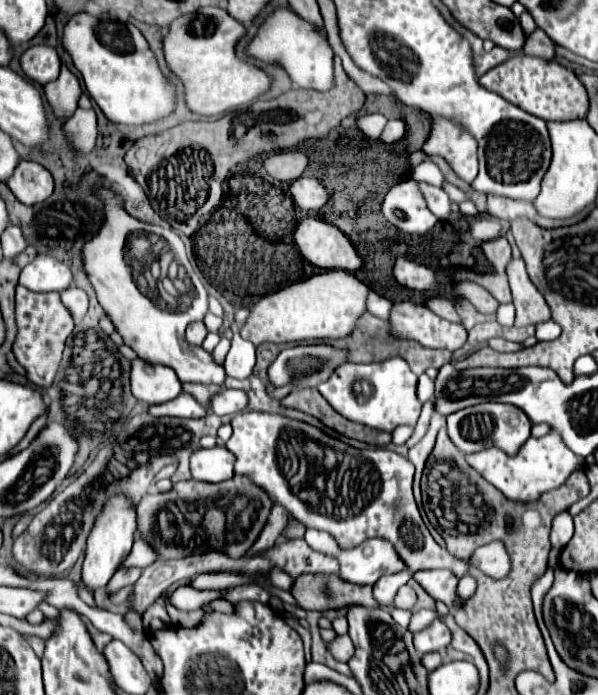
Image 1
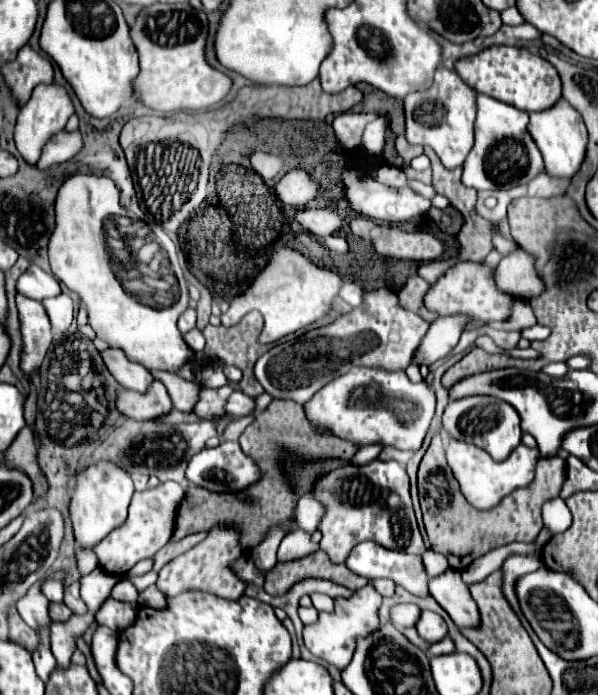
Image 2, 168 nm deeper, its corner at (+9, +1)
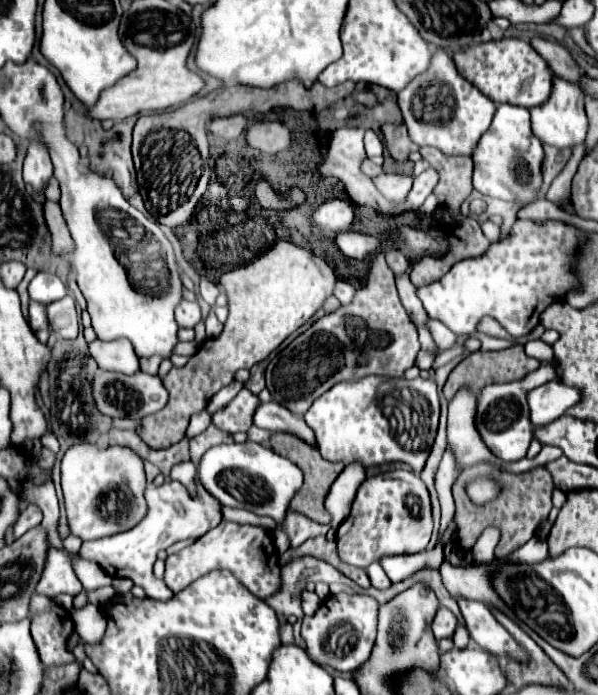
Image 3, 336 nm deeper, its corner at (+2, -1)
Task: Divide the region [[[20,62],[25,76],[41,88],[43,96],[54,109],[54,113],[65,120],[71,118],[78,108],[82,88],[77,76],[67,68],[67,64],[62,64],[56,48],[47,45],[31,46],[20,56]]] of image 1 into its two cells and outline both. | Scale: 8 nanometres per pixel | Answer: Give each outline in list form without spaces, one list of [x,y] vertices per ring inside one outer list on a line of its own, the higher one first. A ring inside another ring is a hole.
[[[31,46],[20,56],[20,67],[30,81],[41,87],[59,77],[62,62],[55,47]]]
[[[62,64],[59,77],[40,87],[43,96],[59,118],[71,118],[78,108],[77,104],[82,94],[79,82],[77,76],[67,68],[67,64]]]

